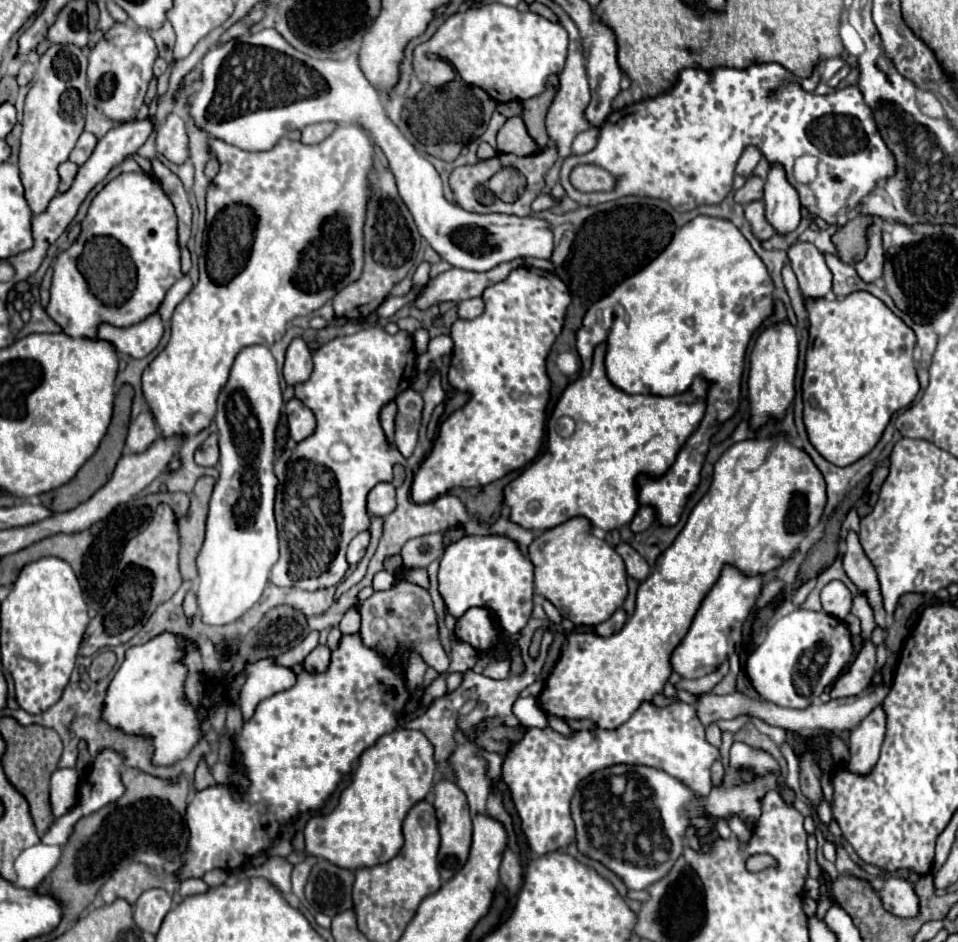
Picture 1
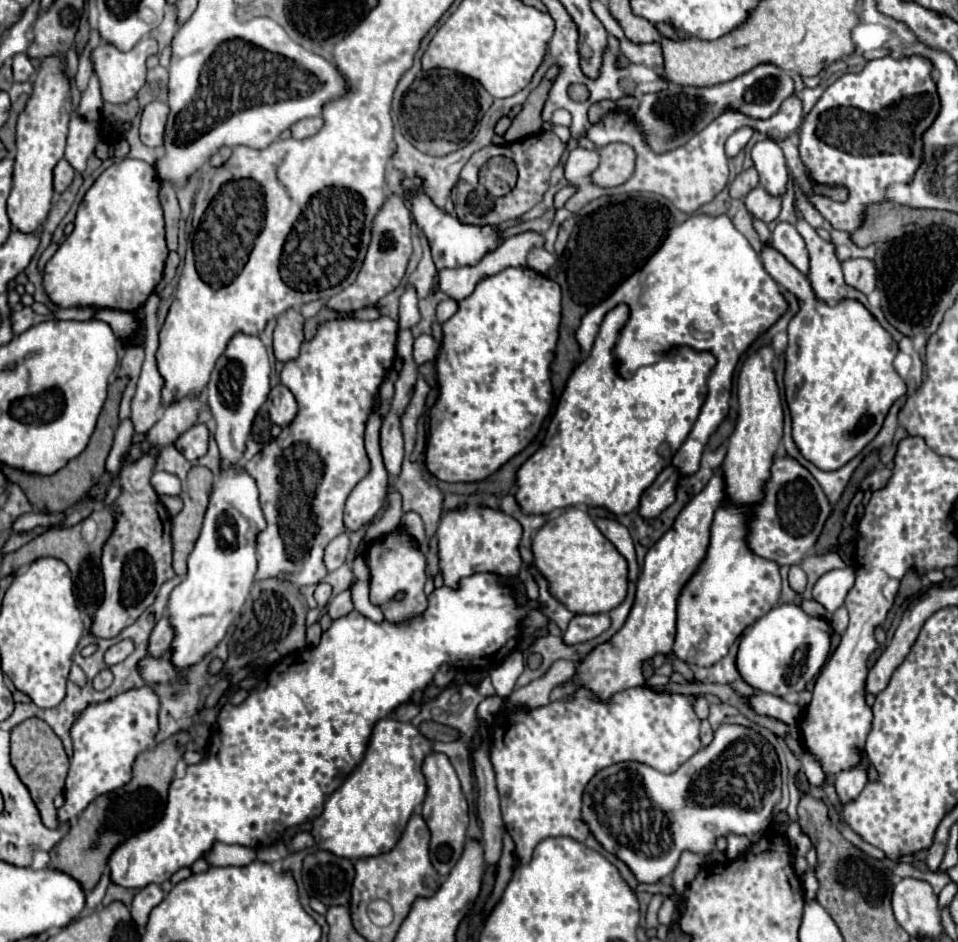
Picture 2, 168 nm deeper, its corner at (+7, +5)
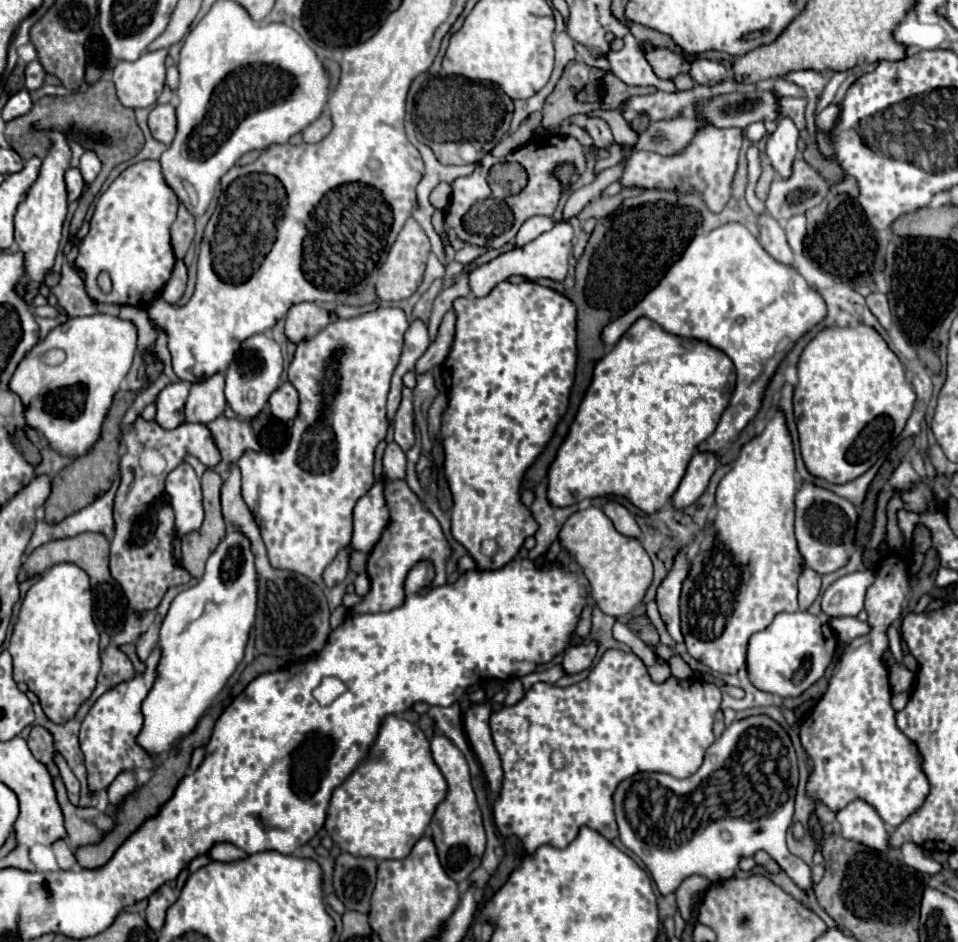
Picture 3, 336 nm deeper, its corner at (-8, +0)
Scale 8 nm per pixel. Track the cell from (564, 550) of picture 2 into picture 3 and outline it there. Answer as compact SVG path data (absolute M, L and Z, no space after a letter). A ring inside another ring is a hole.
M590 506L586 510L574 512L560 530L560 542L584 568L584 574L592 586L592 596L602 612L610 616L626 616L644 600L654 576L652 560L648 558L642 542L638 538L620 534L600 508Z

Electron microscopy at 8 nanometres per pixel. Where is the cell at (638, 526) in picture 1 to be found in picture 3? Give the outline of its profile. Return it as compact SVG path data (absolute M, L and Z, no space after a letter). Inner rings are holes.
M696 452L694 454L694 458L686 470L686 476L682 478L676 494L672 496L672 502L678 510L694 504L702 496L702 492L708 486L710 476L716 470L716 460L718 460L718 456L714 452Z

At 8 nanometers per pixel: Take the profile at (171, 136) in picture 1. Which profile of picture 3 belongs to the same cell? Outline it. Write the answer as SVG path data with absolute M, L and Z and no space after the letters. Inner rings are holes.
M158 104L152 108L148 116L148 126L150 132L156 140L170 144L174 134L176 134L176 112L172 104Z

